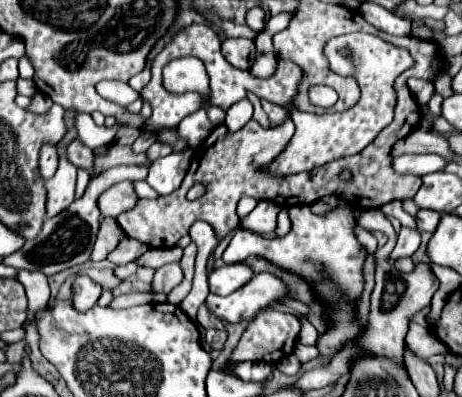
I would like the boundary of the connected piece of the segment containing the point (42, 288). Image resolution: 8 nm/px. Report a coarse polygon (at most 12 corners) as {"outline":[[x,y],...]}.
{"outline":[[18,271],[16,279],[28,297],[28,319],[50,299],[48,277],[38,271]]}

